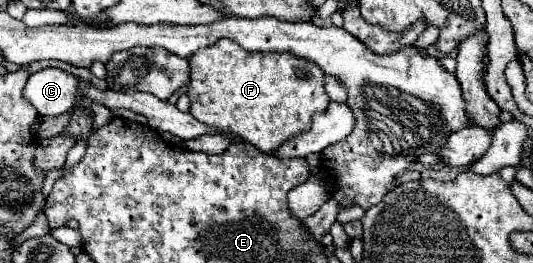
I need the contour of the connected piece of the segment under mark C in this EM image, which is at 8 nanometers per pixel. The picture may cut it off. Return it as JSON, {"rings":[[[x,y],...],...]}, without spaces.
{"rings":[[[44,68],[30,74],[24,96],[36,106],[40,116],[60,116],[76,104],[76,76],[60,68]]]}

